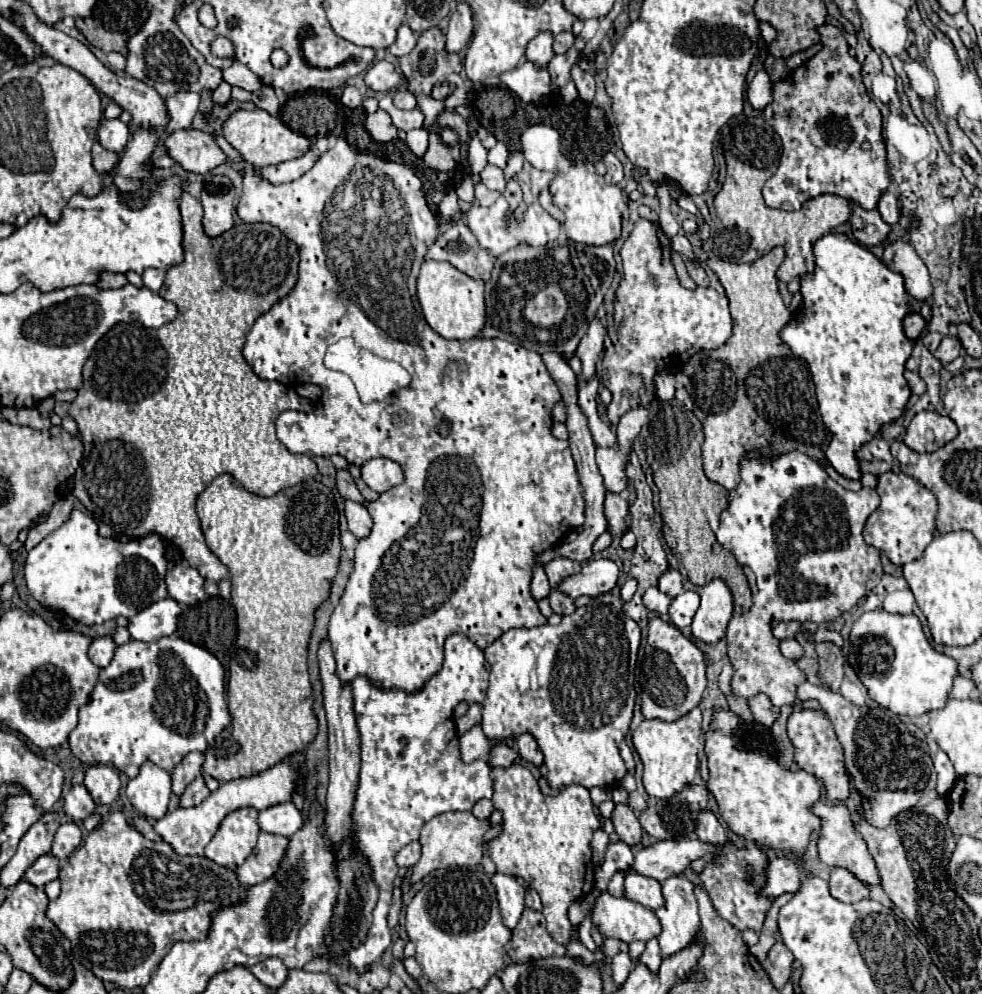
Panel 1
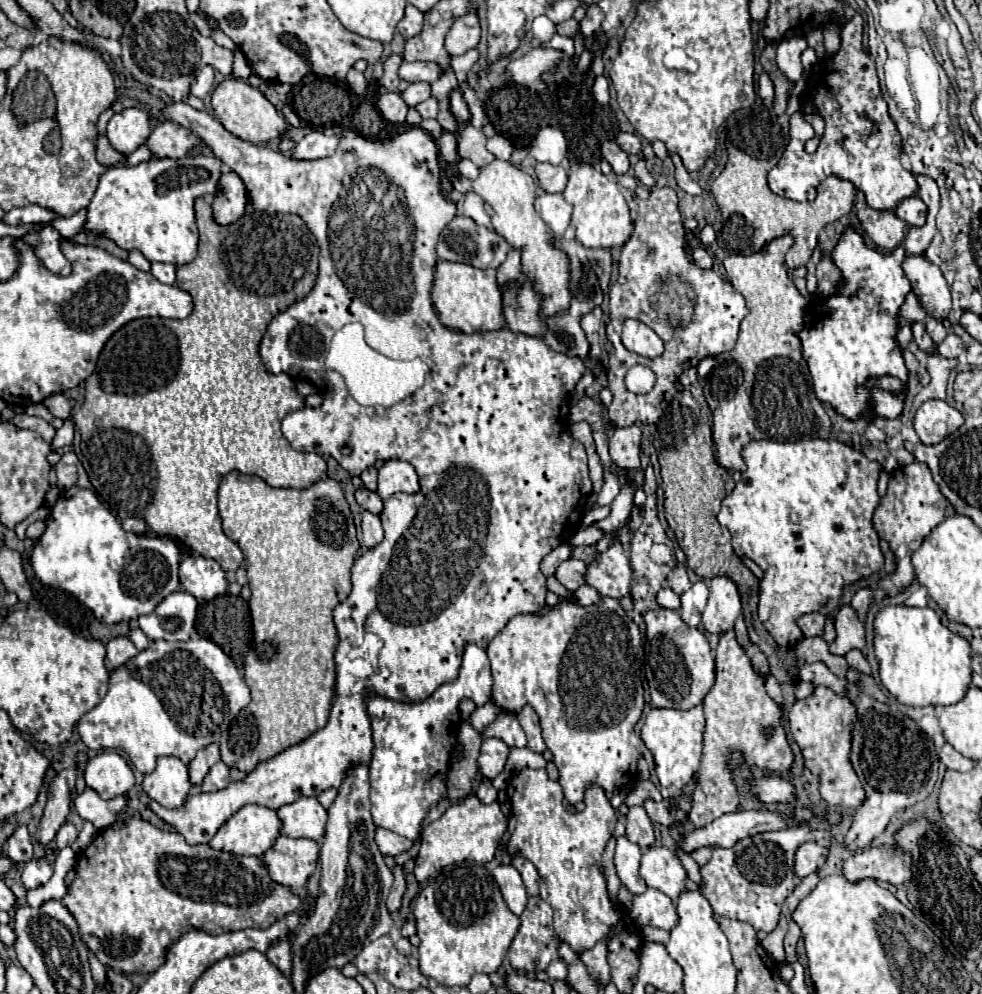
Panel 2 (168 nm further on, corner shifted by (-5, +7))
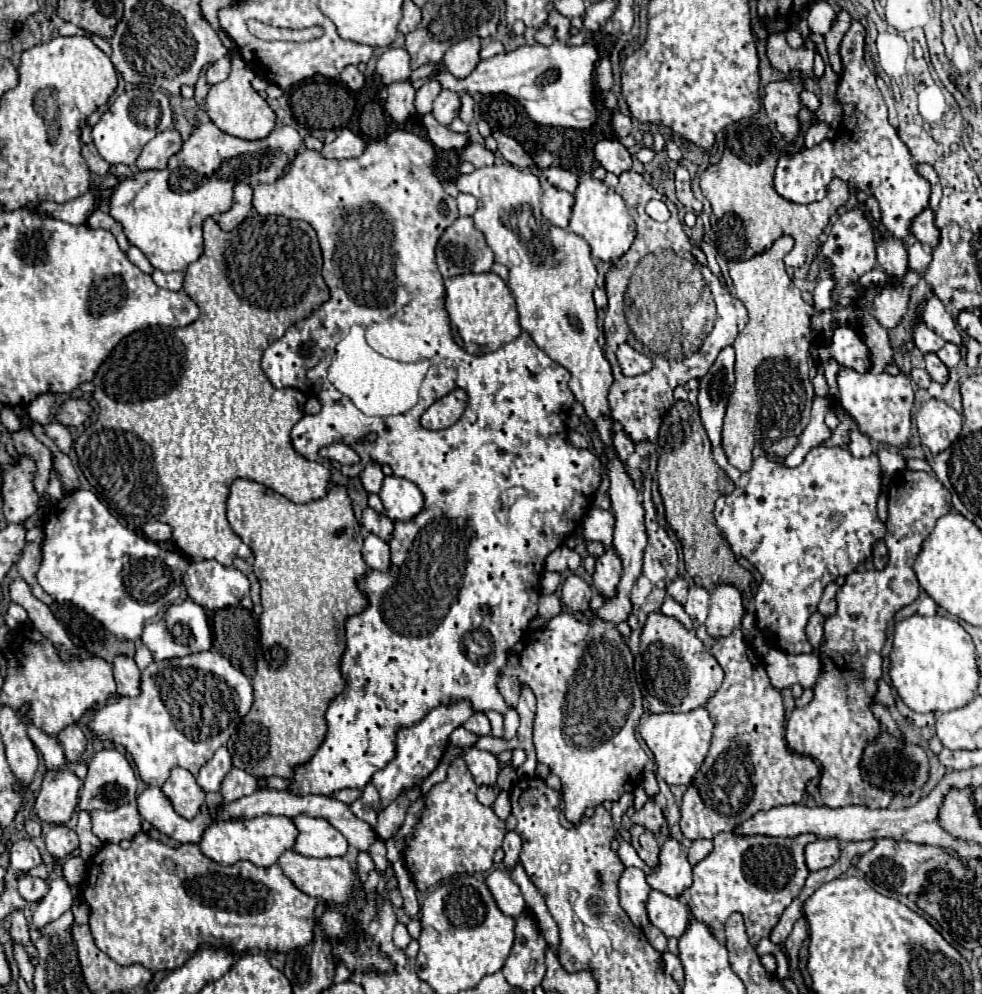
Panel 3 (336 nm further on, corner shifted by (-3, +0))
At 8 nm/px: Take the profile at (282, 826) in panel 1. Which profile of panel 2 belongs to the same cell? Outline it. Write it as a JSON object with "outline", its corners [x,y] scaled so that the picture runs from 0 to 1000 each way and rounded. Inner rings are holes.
{"outline":[[[305,803],[297,809],[289,809],[281,815],[287,827],[287,839],[295,843],[316,843],[322,845],[330,841],[332,815],[322,803]]]}

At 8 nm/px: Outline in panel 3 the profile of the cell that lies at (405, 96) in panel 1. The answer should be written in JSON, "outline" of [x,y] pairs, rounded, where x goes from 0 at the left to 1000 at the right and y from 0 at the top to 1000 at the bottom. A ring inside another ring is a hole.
{"outline":[[[434,81],[428,90],[426,90],[426,94],[424,94],[424,112],[428,114],[428,116],[434,116],[434,114],[438,114],[440,112],[440,104],[442,104],[442,100],[446,98],[446,94],[450,92],[450,86],[446,84],[446,81]]]}

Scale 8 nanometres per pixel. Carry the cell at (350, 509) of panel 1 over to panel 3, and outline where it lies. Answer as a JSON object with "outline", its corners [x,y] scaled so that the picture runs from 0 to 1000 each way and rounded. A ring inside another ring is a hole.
{"outline":[[[373,538],[369,560],[381,574],[395,574],[397,572],[397,550],[383,538]]]}

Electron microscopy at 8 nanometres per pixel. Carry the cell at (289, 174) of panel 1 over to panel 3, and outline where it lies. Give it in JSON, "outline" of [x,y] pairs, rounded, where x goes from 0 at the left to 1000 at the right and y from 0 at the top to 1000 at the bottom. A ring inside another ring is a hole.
{"outline":[[[348,130],[346,136],[338,144],[330,146],[330,150],[326,154],[330,158],[340,158],[340,160],[358,160],[358,158],[369,156],[373,146],[375,144],[369,136],[363,136],[356,130]]]}

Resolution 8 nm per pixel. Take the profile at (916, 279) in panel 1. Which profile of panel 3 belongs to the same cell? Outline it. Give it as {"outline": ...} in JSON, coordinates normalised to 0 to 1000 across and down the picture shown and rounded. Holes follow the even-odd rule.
{"outline":[[[947,297],[943,303],[943,311],[941,311],[941,325],[943,329],[947,329],[951,335],[955,335],[959,341],[971,345],[971,347],[980,347],[980,337],[976,333],[976,329],[971,327],[971,321],[967,319],[967,315],[961,311],[959,303],[953,297]]]}

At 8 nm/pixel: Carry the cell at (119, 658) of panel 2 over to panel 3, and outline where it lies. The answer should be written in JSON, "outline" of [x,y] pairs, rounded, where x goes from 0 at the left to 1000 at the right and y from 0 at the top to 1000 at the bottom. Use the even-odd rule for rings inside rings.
{"outline":[[[120,659],[116,663],[116,683],[118,683],[122,699],[130,699],[130,701],[143,699],[143,695],[141,695],[141,691],[143,691],[143,673],[138,671],[136,663]]]}

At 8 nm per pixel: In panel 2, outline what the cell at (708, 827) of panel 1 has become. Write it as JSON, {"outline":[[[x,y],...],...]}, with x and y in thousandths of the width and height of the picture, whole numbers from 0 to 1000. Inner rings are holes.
{"outline":[[[741,634],[733,640],[729,652],[729,684],[725,694],[719,698],[715,710],[719,720],[717,761],[709,795],[705,799],[705,815],[701,821],[709,833],[713,833],[713,827],[725,827],[737,819],[749,817],[752,797],[743,785],[743,775],[737,769],[741,757],[756,755],[760,761],[758,769],[790,779],[798,779],[800,775],[804,775],[809,765],[800,744],[800,736],[796,732],[796,714],[786,702],[782,702],[778,694],[778,682],[774,682],[766,674],[764,664],[747,642],[747,634]],[[780,730],[786,730],[790,734],[786,742],[778,740]]]}

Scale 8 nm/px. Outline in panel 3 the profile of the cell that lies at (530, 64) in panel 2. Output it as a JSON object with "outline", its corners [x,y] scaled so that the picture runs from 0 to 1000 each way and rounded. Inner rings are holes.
{"outline":[[[564,39],[560,47],[544,43],[544,45],[532,45],[523,51],[503,55],[499,59],[491,59],[487,67],[475,77],[464,79],[456,71],[444,75],[444,81],[450,84],[452,90],[464,92],[464,94],[515,94],[530,102],[538,114],[538,118],[550,126],[564,126],[564,128],[582,128],[582,130],[599,130],[607,120],[609,112],[605,106],[605,63],[609,61],[609,51],[605,45],[578,45],[576,41]],[[566,69],[568,79],[564,84],[548,86],[546,77],[550,77],[554,71]]]}

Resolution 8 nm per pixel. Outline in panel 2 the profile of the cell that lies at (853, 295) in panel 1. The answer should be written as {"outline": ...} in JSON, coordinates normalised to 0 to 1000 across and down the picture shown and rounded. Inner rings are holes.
{"outline":[[[864,227],[857,233],[845,258],[857,274],[853,294],[835,302],[833,306],[827,306],[825,310],[829,312],[823,312],[825,320],[821,320],[821,326],[815,332],[817,358],[821,360],[823,370],[825,370],[829,394],[837,406],[843,406],[855,419],[868,425],[880,421],[882,412],[888,412],[894,421],[914,421],[923,402],[925,372],[921,368],[921,358],[914,348],[912,336],[916,332],[916,308],[921,306],[925,294],[929,294],[927,282],[921,278],[921,272],[916,268],[921,262],[921,249],[914,247],[908,256],[898,256],[890,249],[884,249],[880,245],[880,239],[868,227]],[[896,378],[912,378],[914,382],[921,384],[921,390],[916,394],[900,394],[898,390],[882,388],[882,382],[896,380]]]}

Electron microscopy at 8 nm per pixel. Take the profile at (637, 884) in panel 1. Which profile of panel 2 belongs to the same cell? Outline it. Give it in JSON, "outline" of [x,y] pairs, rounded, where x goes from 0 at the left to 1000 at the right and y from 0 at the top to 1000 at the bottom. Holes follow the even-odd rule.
{"outline":[[[662,853],[654,859],[652,869],[652,881],[654,885],[684,905],[690,903],[690,899],[701,891],[699,875],[692,869],[692,863],[682,853]]]}

